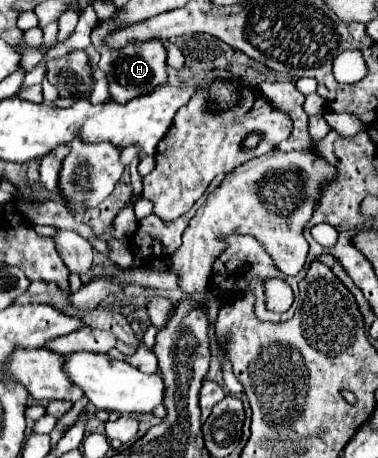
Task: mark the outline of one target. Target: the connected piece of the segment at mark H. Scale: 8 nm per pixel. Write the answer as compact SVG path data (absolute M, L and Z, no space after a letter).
M105 19L91 31L91 43L101 55L97 67L105 73L111 97L117 103L127 103L129 99L149 93L151 89L167 81L167 69L165 69L167 53L165 53L163 43L159 43L159 39L153 39L151 43L139 43L139 47L123 47L123 51L107 51L107 47L103 47L105 35L111 31L119 31L119 29L123 27L111 27L111 19Z

